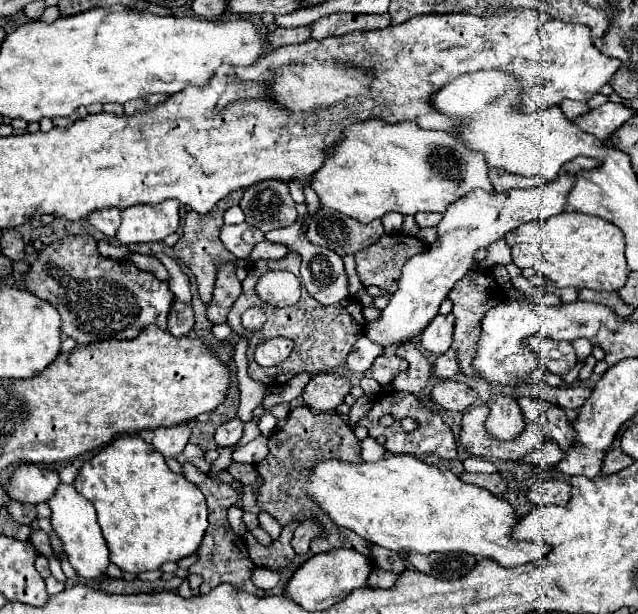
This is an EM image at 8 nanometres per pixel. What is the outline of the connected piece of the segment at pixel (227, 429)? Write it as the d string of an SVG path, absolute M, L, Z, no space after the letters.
M234 417L232 421L220 425L218 431L216 431L218 447L232 447L232 445L236 445L242 439L242 431L244 431L244 423L238 417Z

